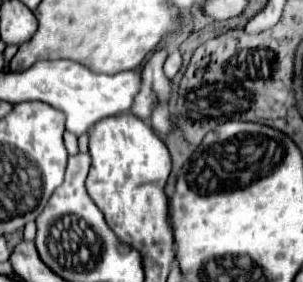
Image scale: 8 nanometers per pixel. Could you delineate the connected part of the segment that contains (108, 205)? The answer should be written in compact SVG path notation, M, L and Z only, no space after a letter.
M120 114L120 116L110 116L110 118L102 118L100 122L94 124L94 128L90 130L90 156L92 156L92 166L90 166L90 174L88 174L88 180L86 180L86 188L88 188L88 194L92 196L92 200L96 202L96 206L104 212L104 218L108 222L108 226L116 232L116 236L120 236L120 240L124 240L126 244L132 244L136 246L138 250L144 250L144 252L152 252L158 256L158 262L164 264L168 262L168 266L174 262L174 236L172 236L172 224L170 224L170 206L168 206L168 198L164 194L164 186L166 186L166 180L170 176L170 168L172 168L172 162L170 162L170 154L168 154L168 148L166 144L158 138L158 134L144 122L140 120L138 116L134 114Z

